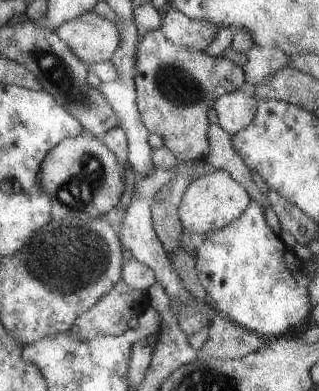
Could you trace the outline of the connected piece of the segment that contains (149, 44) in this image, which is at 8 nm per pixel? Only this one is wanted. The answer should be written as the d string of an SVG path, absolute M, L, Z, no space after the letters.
M148 30L136 52L136 107L148 133L161 134L164 144L176 154L176 163L208 155L208 110L224 94L239 90L245 83L242 66L173 44L157 30Z

